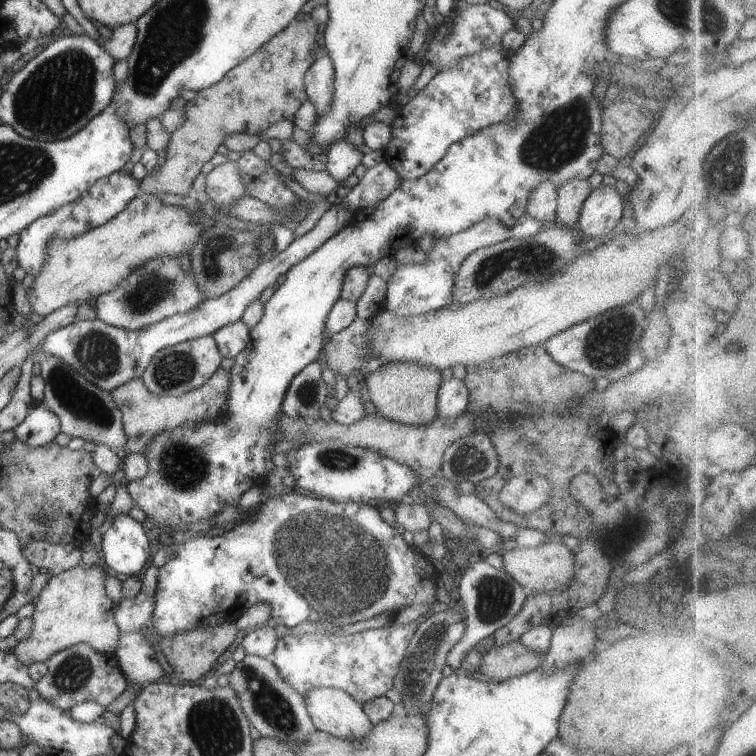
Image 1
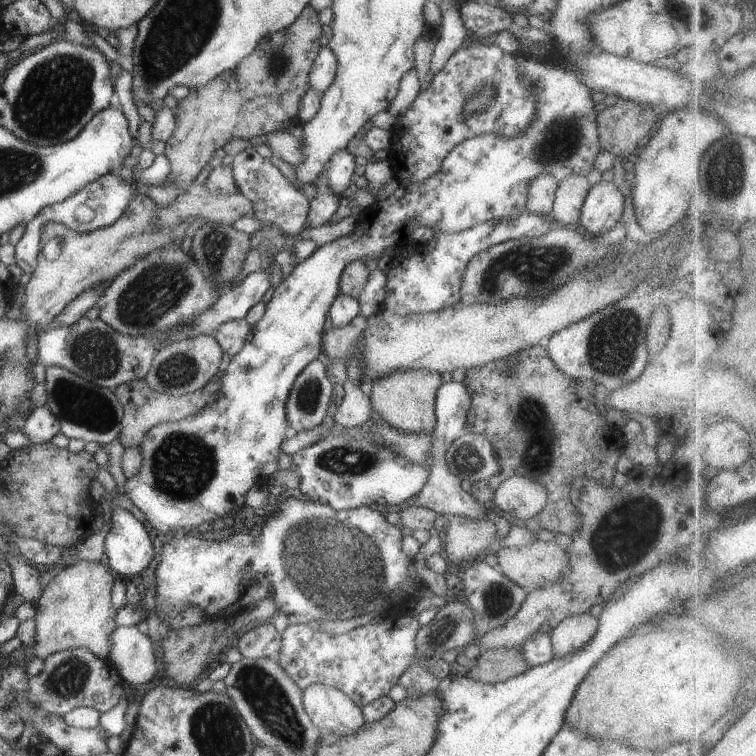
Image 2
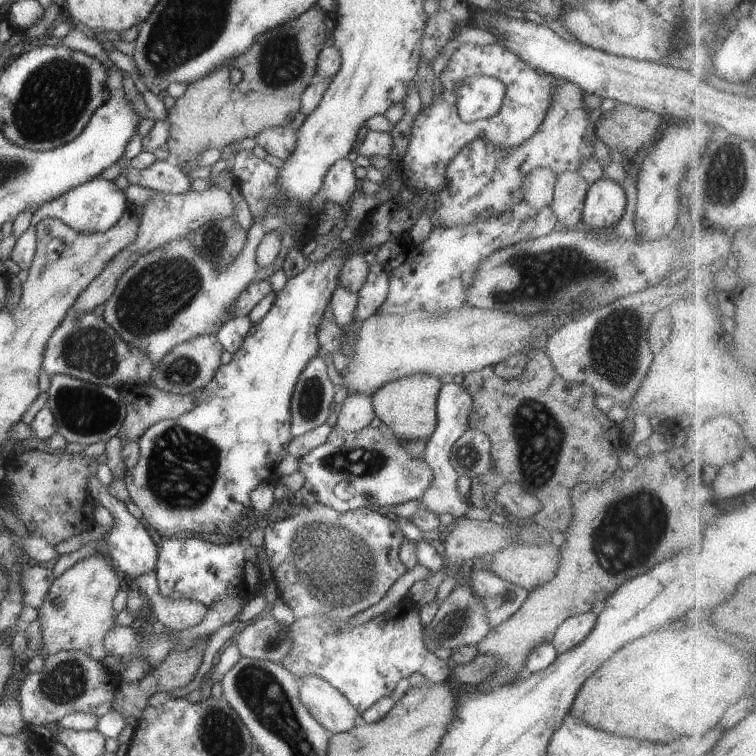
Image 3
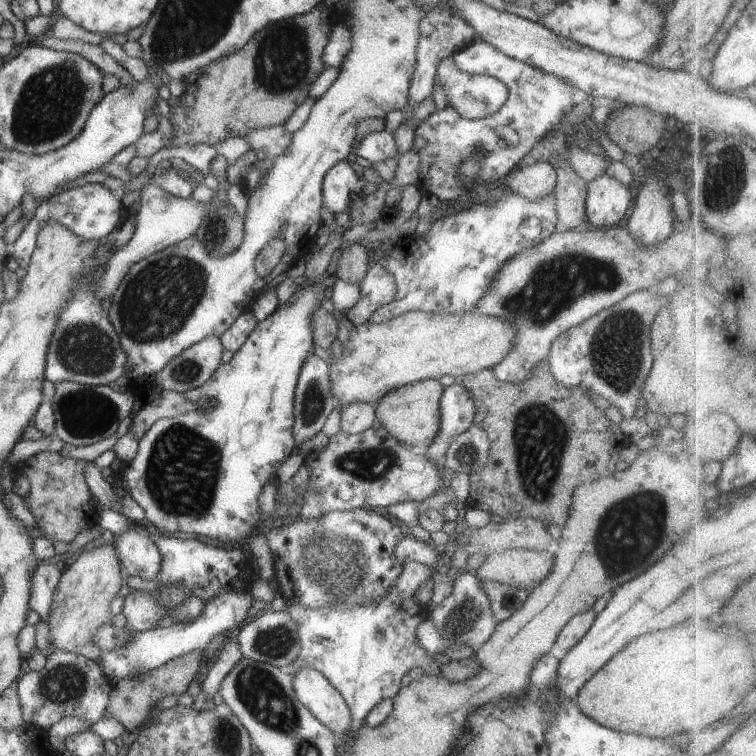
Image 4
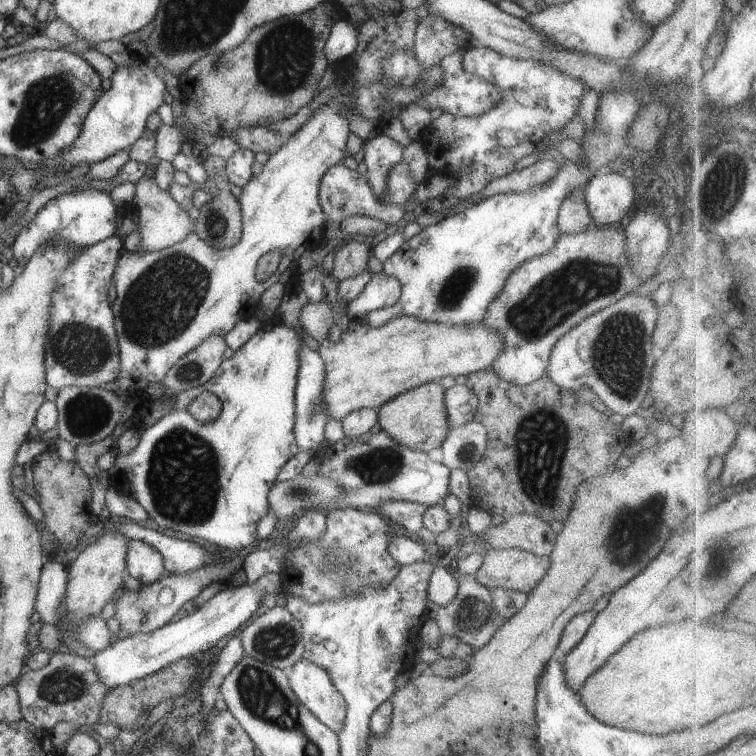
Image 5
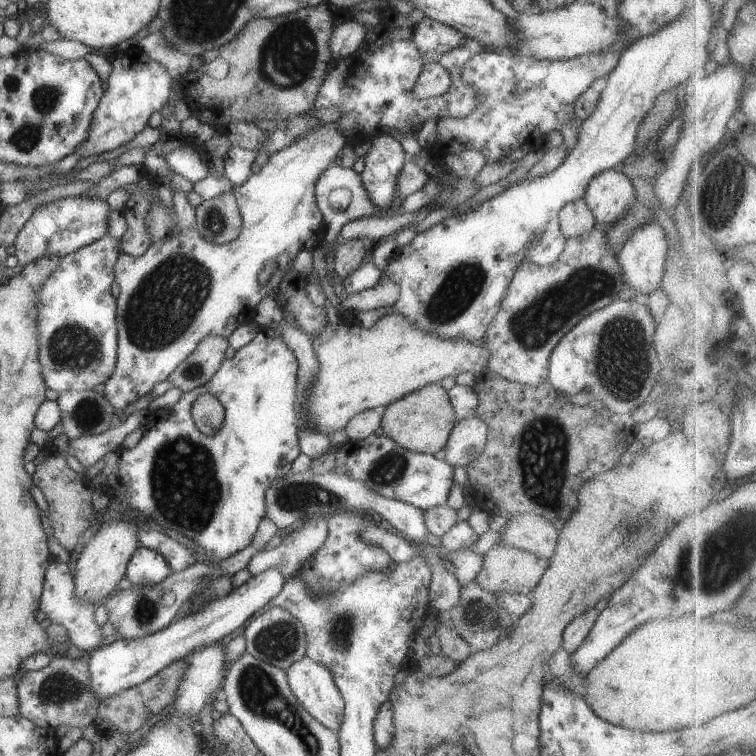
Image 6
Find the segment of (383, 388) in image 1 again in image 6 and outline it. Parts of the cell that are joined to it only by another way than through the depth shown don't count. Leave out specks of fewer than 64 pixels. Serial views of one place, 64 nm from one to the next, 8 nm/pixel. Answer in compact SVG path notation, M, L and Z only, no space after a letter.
M440 383L423 386L390 403L383 410L381 422L382 432L399 447L429 455L434 455L444 448L455 426L455 412L451 400Z

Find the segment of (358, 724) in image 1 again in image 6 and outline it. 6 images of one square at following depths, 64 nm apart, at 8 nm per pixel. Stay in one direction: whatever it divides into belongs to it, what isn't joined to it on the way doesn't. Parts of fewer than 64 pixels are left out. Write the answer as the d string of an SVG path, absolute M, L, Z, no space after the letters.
M304 656L300 660L293 662L286 670L287 681L292 694L320 724L326 728L337 732L342 724L345 715L345 702L335 685L331 672L316 661Z

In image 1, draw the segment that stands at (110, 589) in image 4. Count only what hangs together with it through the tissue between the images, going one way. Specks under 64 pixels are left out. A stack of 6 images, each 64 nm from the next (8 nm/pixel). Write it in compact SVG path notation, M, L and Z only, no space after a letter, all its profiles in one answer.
M78 564L67 571L53 575L41 594L34 600L34 613L32 614L33 627L31 635L27 639L18 641L18 644L10 652L24 665L29 667L32 663L44 663L53 654L72 645L88 643L98 652L113 653L118 648L121 632L115 621L115 603L106 595L104 578L100 570L106 570L103 564L86 565Z

